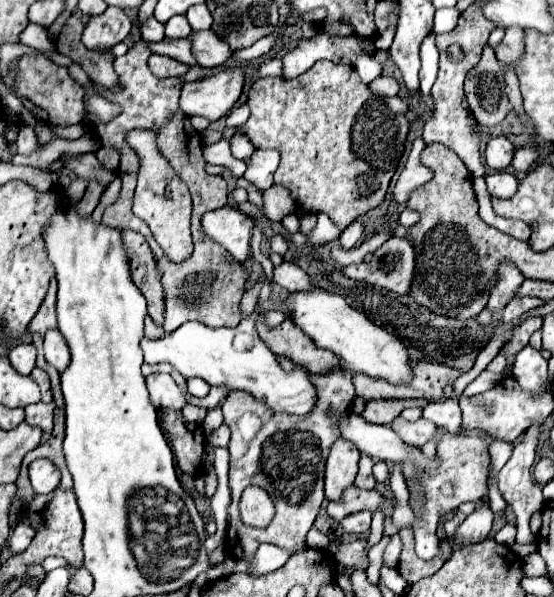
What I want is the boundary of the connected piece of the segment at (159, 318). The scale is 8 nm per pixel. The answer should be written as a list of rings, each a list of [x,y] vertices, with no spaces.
[[[122,231],[124,247],[128,251],[132,279],[136,287],[142,291],[142,295],[148,301],[148,315],[156,325],[162,325],[164,321],[164,291],[160,285],[160,277],[154,267],[152,251],[146,243],[146,239],[136,231]]]

